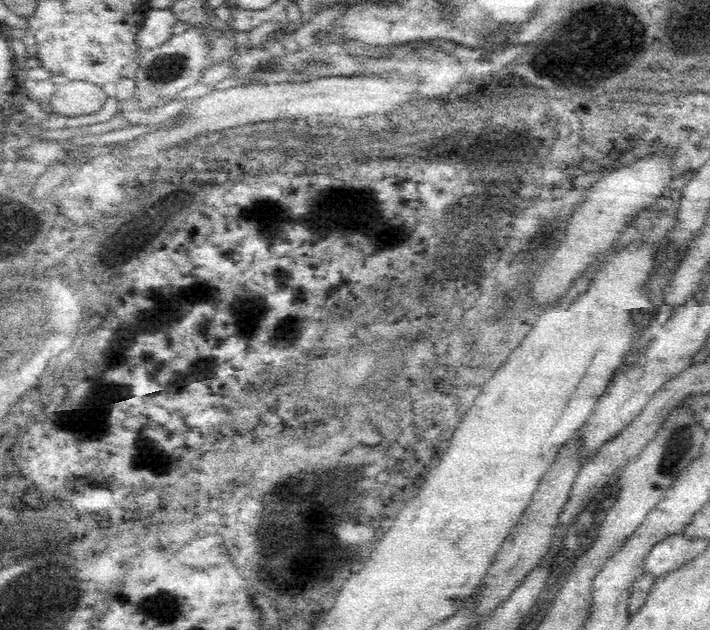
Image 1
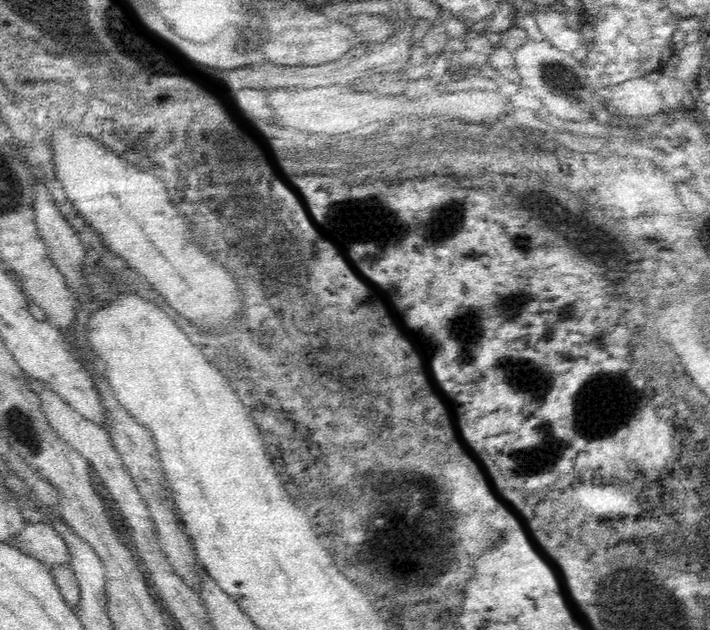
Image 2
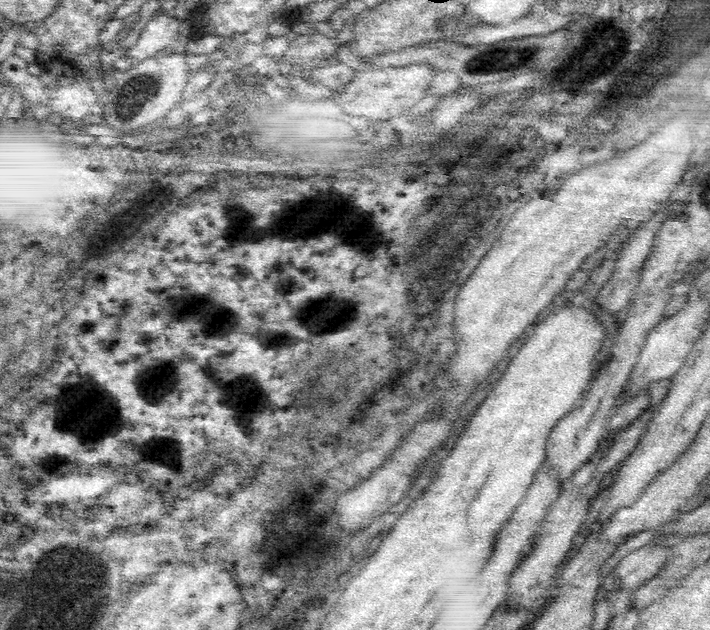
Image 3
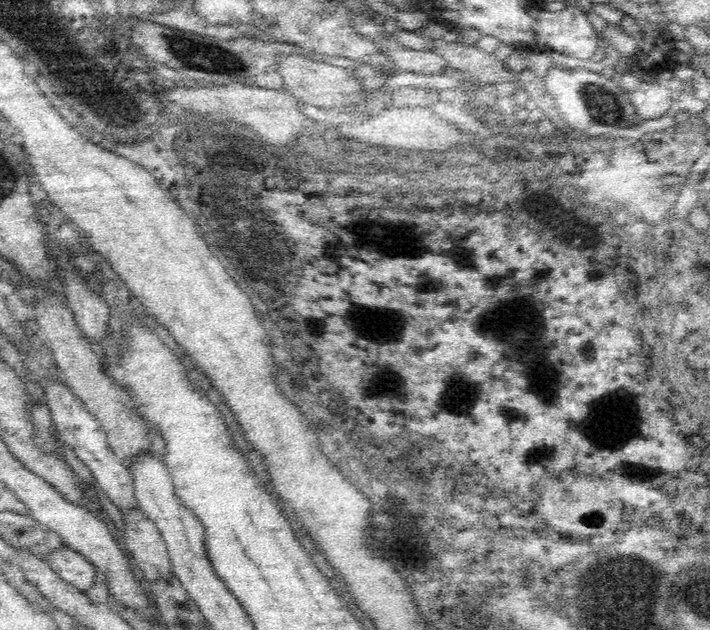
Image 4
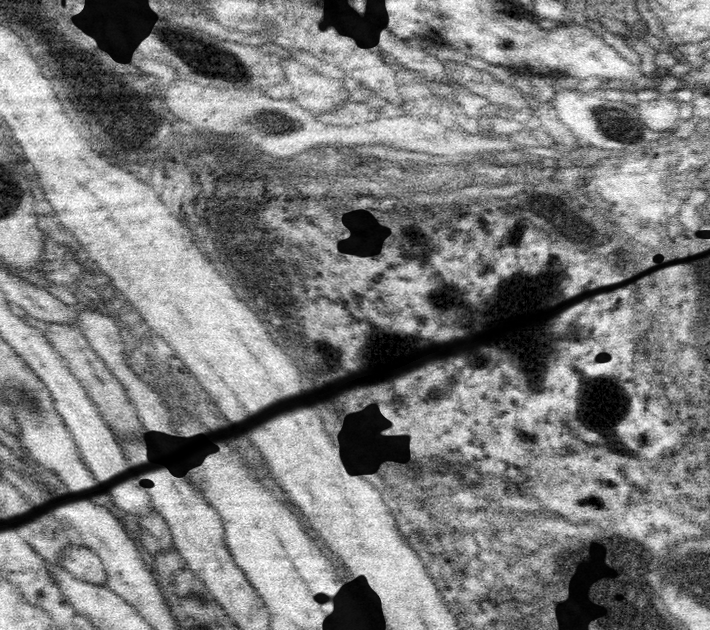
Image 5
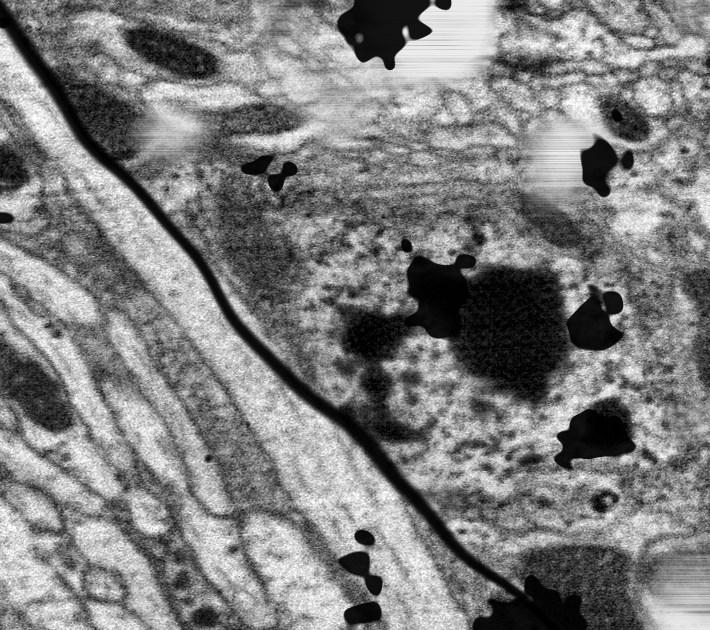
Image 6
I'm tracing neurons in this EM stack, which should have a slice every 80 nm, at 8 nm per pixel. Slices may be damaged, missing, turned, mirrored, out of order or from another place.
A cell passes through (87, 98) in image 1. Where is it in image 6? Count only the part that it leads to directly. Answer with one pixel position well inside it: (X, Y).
(653, 94)

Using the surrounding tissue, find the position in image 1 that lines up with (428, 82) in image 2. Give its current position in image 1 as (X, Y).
(285, 77)

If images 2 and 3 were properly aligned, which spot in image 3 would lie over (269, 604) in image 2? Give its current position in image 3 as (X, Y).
(434, 588)

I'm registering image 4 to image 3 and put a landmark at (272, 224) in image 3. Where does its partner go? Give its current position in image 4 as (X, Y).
(425, 244)

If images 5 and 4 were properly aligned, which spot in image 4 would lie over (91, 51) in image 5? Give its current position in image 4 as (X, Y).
(85, 50)

